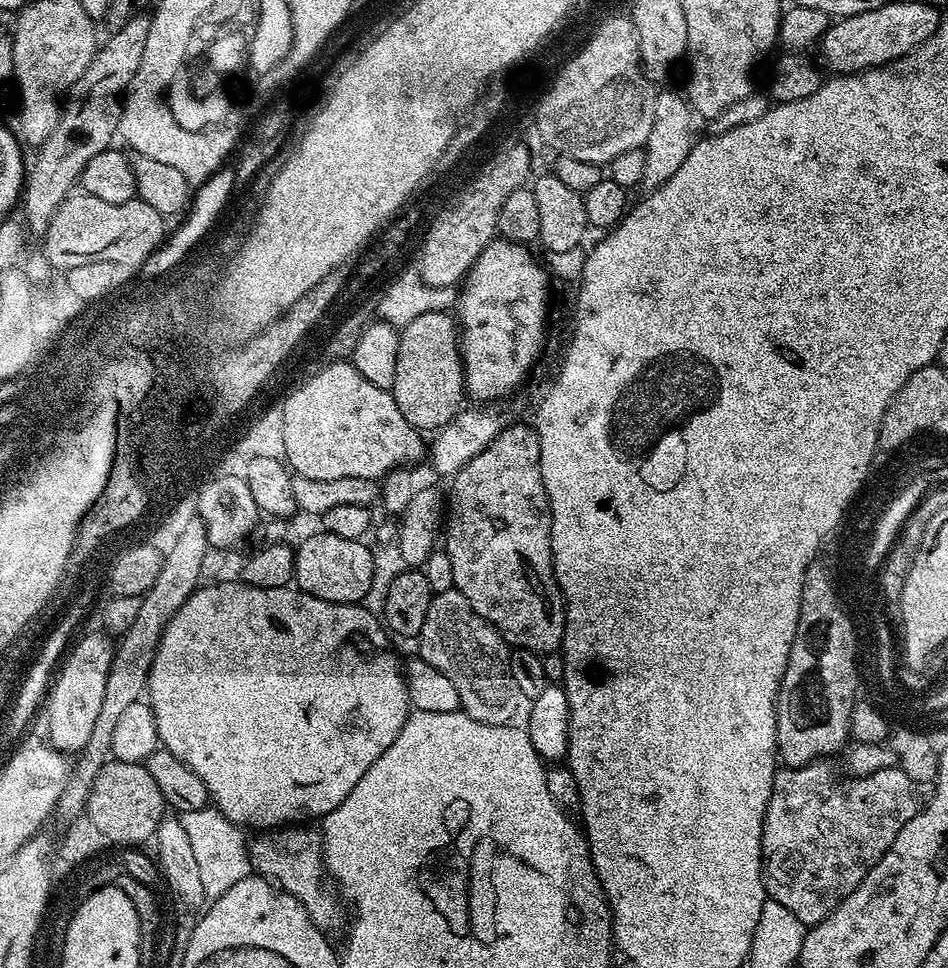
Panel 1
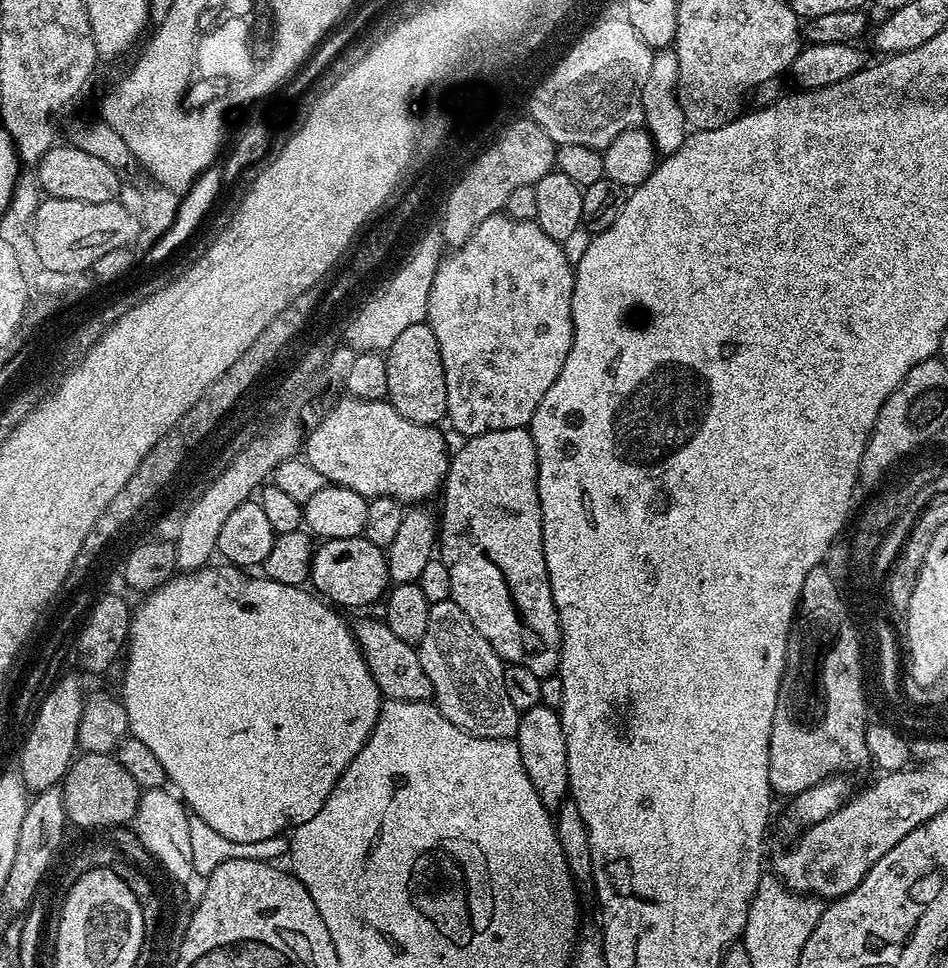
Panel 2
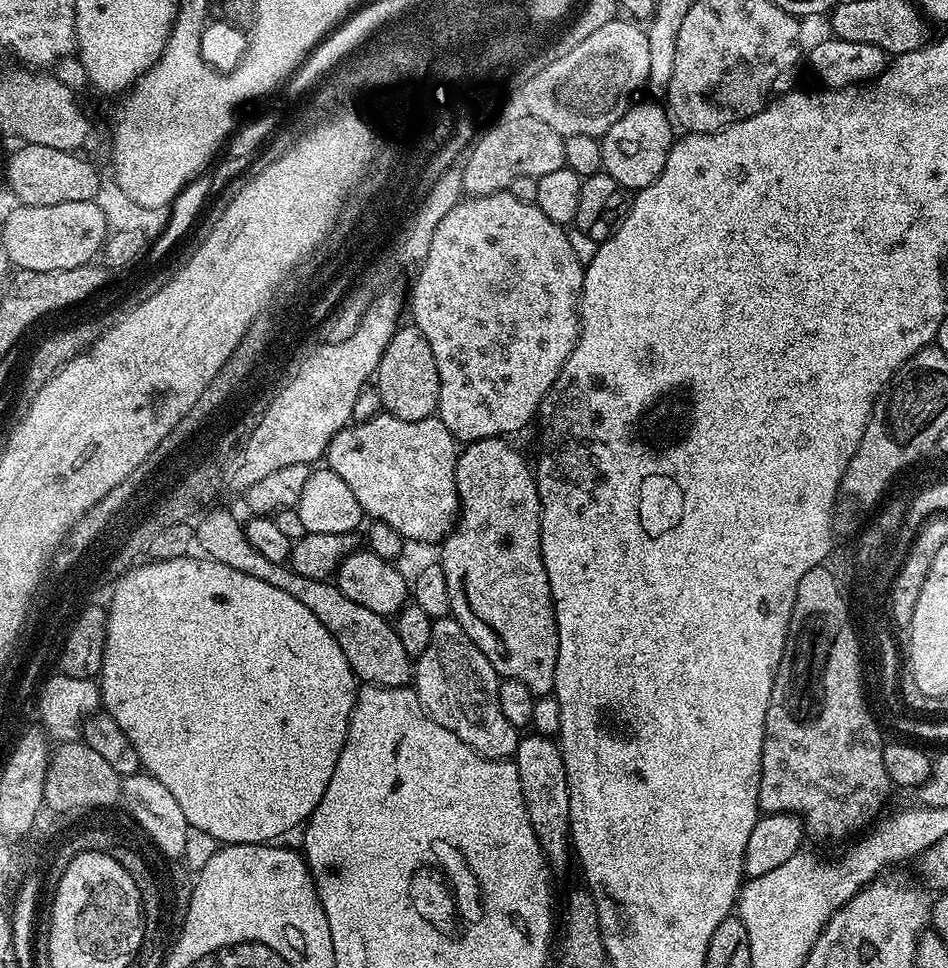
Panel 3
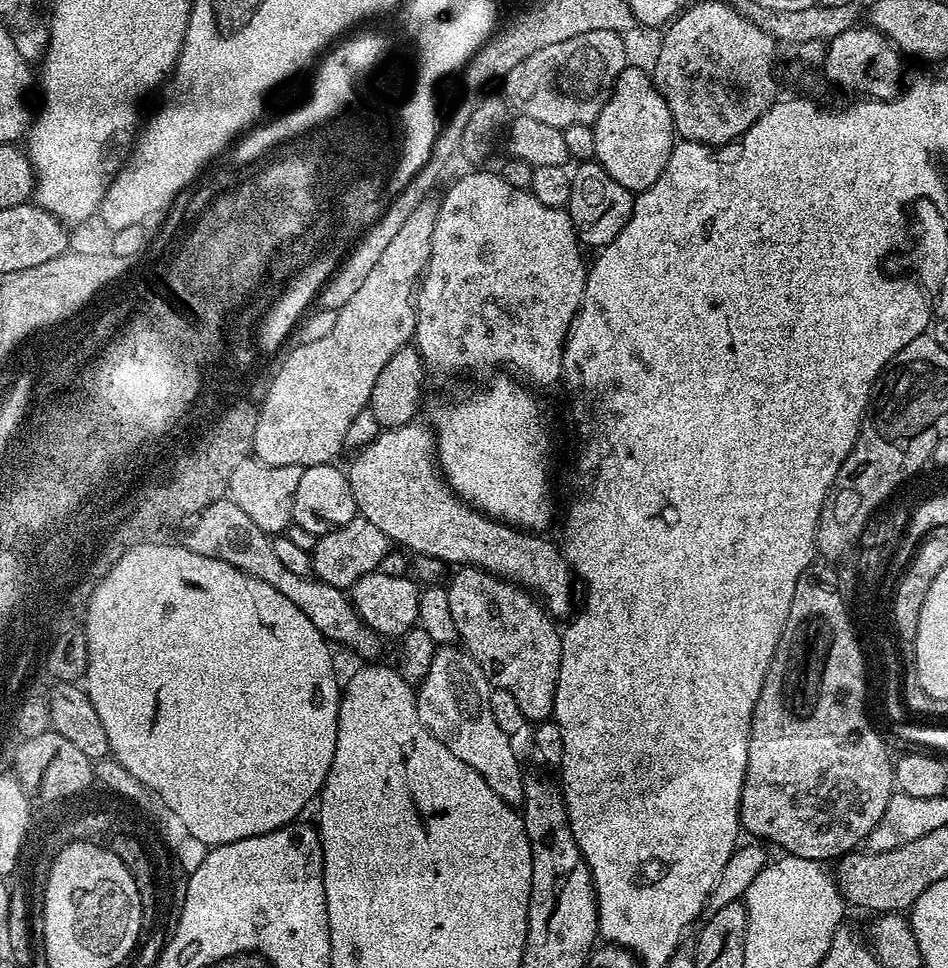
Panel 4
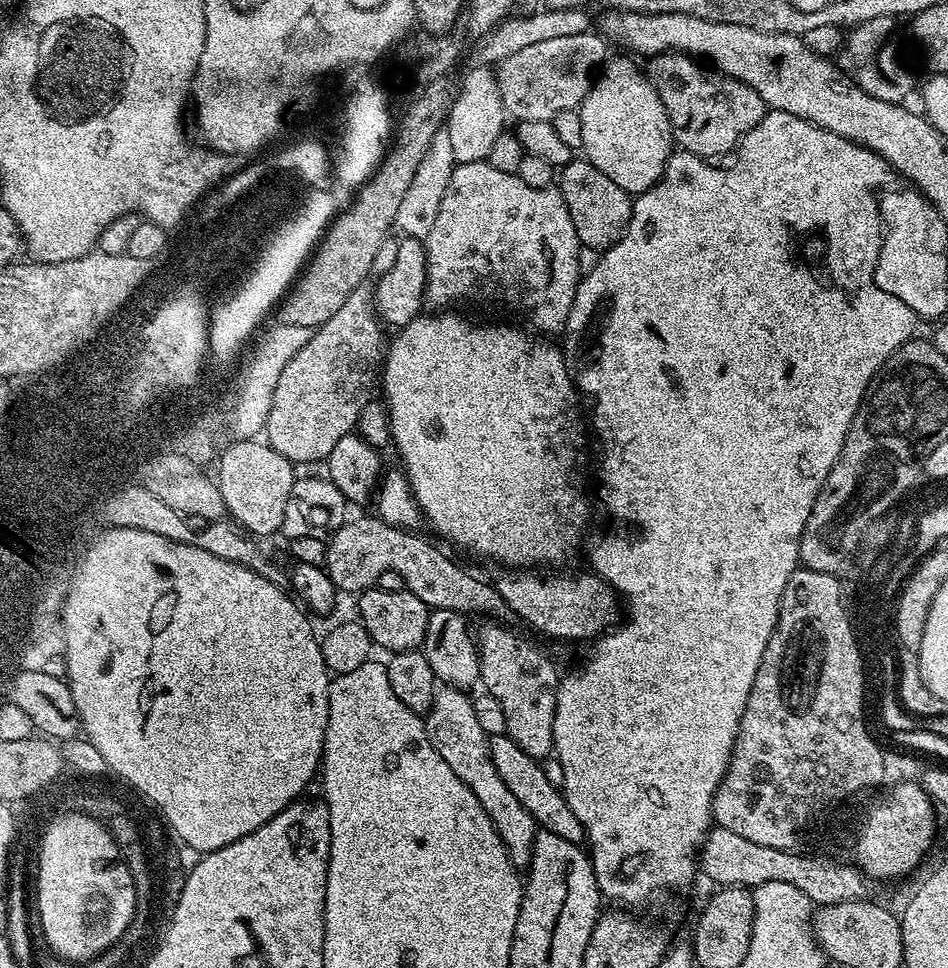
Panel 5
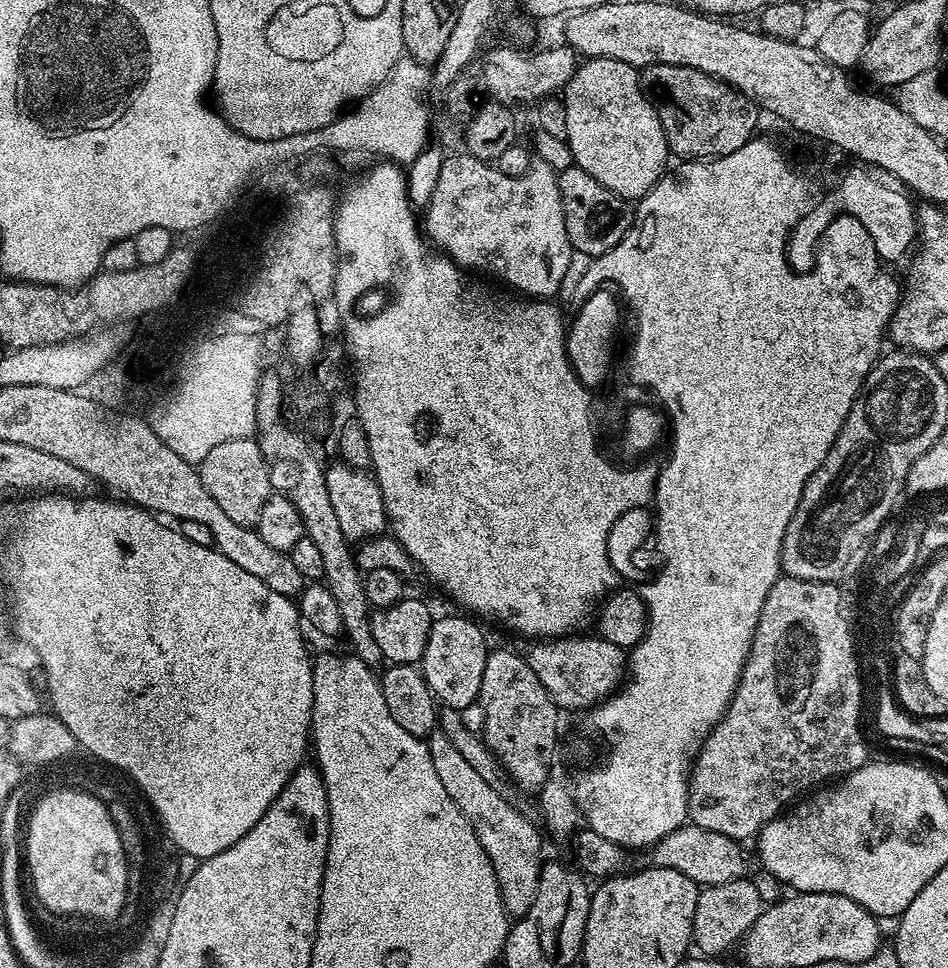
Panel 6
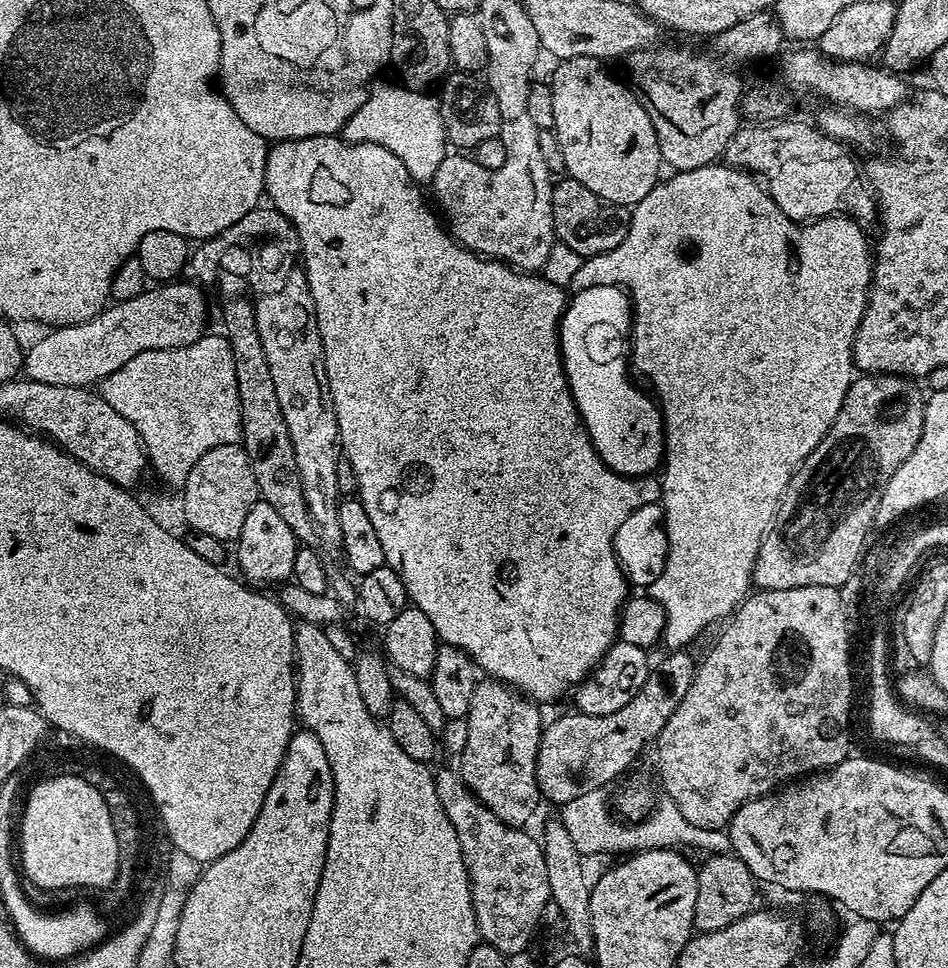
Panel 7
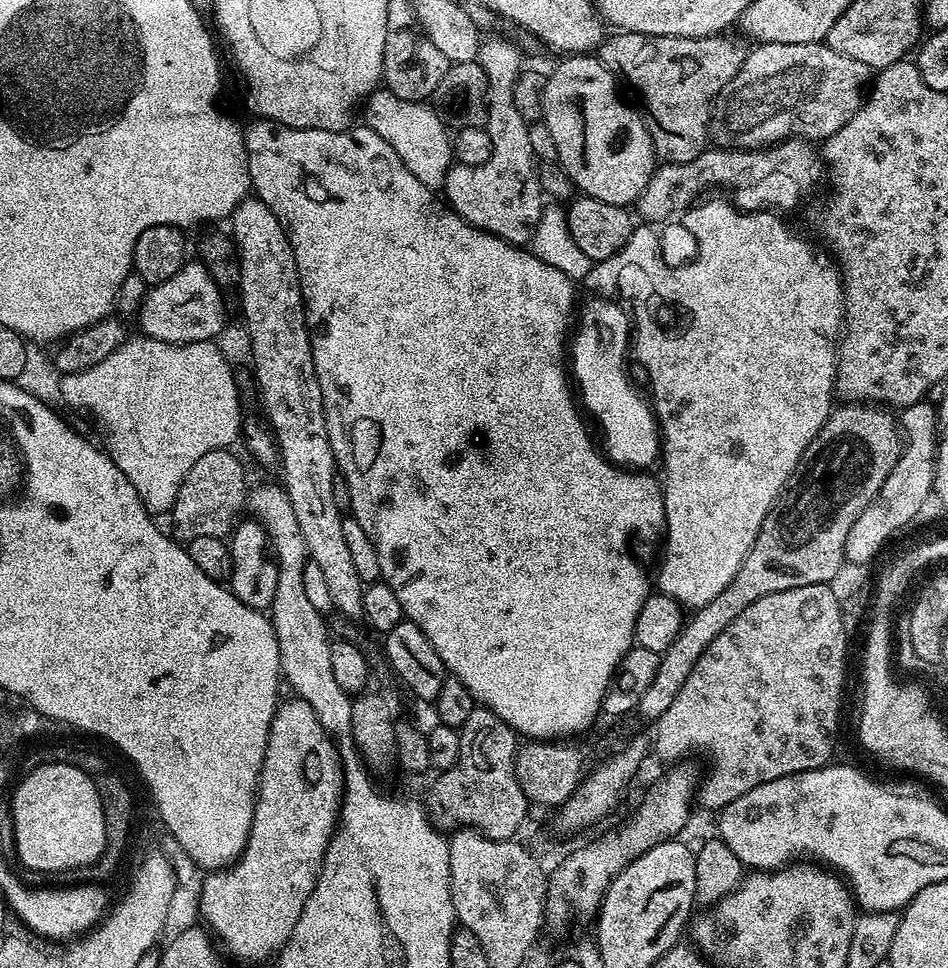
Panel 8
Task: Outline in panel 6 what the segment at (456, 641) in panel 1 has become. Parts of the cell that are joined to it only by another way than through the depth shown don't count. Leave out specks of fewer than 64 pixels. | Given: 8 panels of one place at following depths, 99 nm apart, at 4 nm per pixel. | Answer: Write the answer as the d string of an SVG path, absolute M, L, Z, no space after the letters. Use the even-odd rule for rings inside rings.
M439 730L427 737L426 743L432 761L434 771L438 773L438 779L442 781L442 786L446 786L446 794L462 810L462 814L474 826L474 834L478 834L478 842L482 842L482 850L490 858L490 866L494 866L494 874L498 878L498 886L502 894L504 908L509 917L519 918L530 910L530 902L534 902L534 894L538 890L540 881L540 834L541 829L531 824L514 805L508 801L509 797L494 790L493 786L485 781L458 754L458 750L448 737L444 736Z

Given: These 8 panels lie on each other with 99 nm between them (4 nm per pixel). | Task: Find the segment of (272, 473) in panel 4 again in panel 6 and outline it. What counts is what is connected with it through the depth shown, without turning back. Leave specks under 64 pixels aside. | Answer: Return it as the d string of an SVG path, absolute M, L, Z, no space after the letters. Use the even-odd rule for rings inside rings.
M255 439L231 440L222 442L222 446L214 446L210 454L198 466L198 471L206 490L222 506L227 517L232 518L247 528L255 526L260 521L262 508L266 506L268 497L273 495L269 462L264 456Z

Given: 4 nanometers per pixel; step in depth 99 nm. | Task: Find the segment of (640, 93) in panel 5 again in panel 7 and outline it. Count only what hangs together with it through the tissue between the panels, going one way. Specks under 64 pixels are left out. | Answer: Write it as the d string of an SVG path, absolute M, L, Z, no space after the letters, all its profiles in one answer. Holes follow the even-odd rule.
M592 56L561 60L555 65L550 83L554 94L554 126L558 146L562 146L562 162L564 172L571 179L582 182L586 190L598 194L611 204L635 206L654 190L661 179L662 161L660 143L654 130L654 122L650 122L650 114L646 114L644 101L623 79L615 80L607 72L605 61L595 60Z

